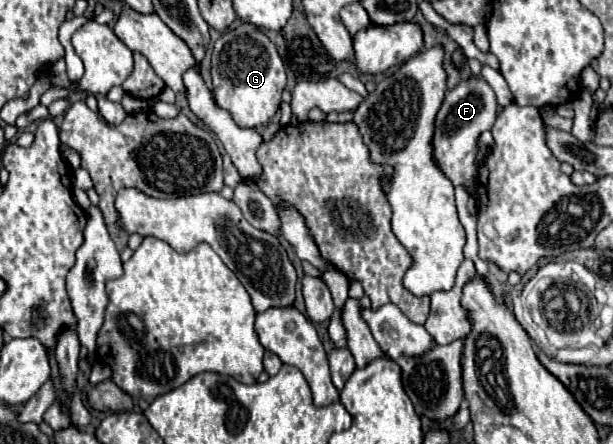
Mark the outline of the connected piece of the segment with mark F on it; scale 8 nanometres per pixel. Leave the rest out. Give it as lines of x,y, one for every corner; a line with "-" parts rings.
463,80
451,92
445,94
441,110
435,118
435,132
433,132
433,158
437,158
437,166
453,184
473,186
477,182
477,136
483,130
491,130
495,122
497,100
491,86
479,80

